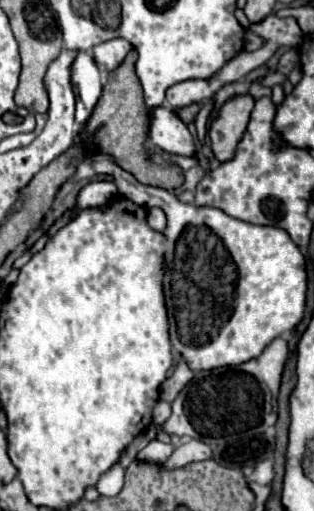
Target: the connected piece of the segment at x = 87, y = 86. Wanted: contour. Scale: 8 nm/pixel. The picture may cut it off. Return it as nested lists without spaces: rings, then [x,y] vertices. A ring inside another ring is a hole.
[[[79,50],[75,56],[75,62],[71,66],[71,88],[77,100],[77,112],[75,112],[75,122],[83,126],[87,118],[93,112],[93,106],[97,104],[103,84],[101,84],[101,72],[95,62],[95,58]]]

